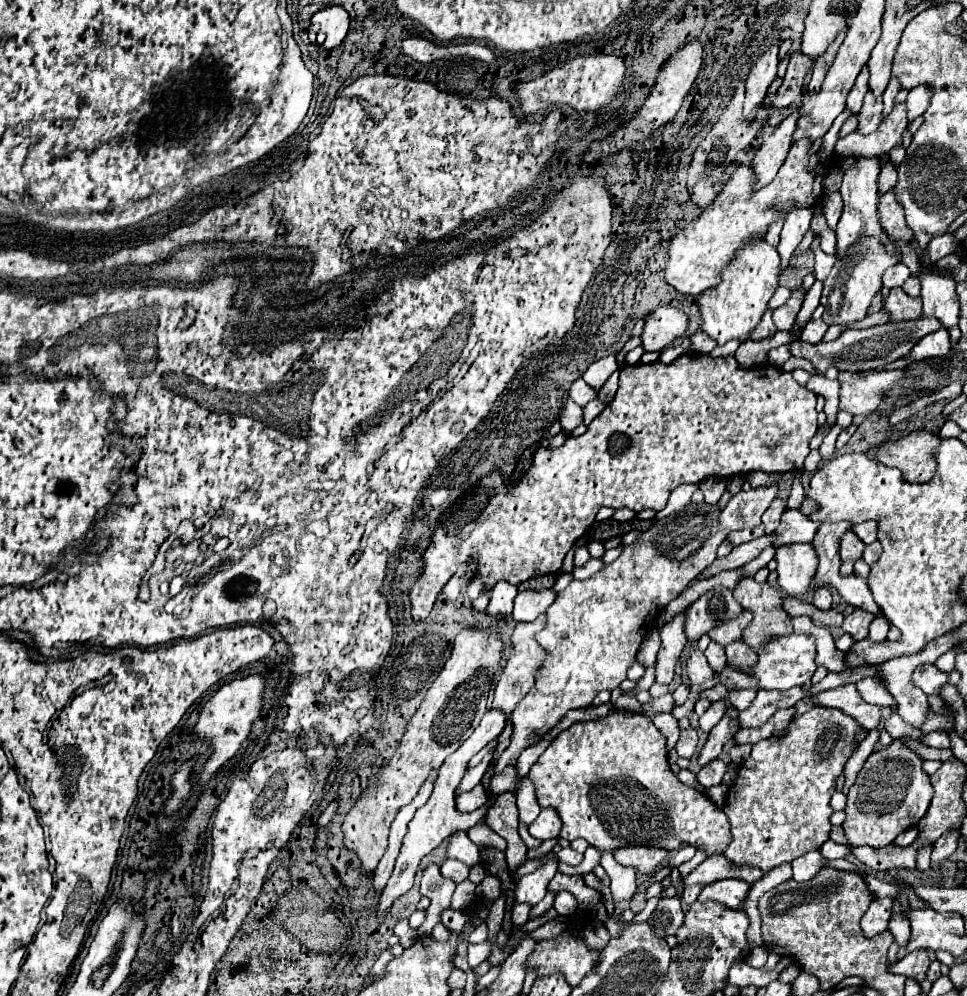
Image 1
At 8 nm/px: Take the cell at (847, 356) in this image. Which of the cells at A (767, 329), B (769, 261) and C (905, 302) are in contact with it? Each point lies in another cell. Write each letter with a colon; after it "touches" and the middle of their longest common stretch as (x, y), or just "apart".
A: apart
B: apart
C: touches (907, 320)

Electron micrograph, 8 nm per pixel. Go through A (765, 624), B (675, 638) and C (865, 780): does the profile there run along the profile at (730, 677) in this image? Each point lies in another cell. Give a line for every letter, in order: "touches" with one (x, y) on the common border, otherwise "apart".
A: apart
B: apart
C: apart

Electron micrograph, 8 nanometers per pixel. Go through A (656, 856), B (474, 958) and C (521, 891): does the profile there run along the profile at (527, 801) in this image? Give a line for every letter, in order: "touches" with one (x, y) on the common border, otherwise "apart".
A: apart
B: apart
C: apart

